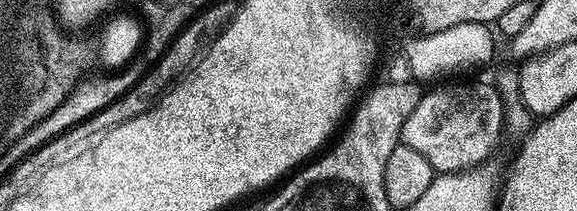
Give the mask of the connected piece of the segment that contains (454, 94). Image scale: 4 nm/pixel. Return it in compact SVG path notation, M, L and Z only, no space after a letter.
M491 81L488 82L472 82L469 86L446 86L450 84L444 84L440 87L441 90L434 90L438 88L432 88L429 92L421 93L420 99L418 100L418 108L414 108L414 112L410 112L410 116L406 116L406 124L402 124L402 132L400 133L400 140L403 145L414 148L414 152L419 152L420 155L426 156L426 160L430 160L433 171L439 172L440 174L454 174L457 170L470 170L477 167L484 157L491 152L496 146L496 141L500 138L500 129L505 129L506 123L504 120L504 101L500 98L500 92L496 89L495 85Z

